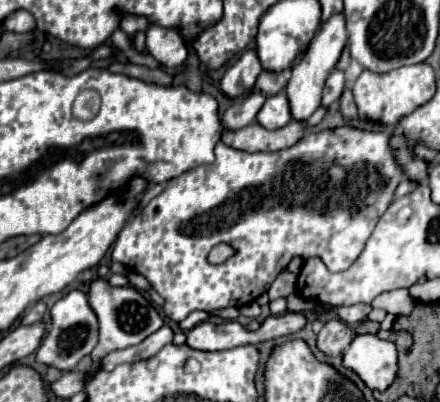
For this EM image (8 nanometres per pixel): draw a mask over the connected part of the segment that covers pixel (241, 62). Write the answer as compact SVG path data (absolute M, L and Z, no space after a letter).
M245 50L225 72L223 80L221 80L221 90L223 94L227 94L229 98L239 98L239 96L247 96L259 74L261 74L261 64L259 58L253 50Z

